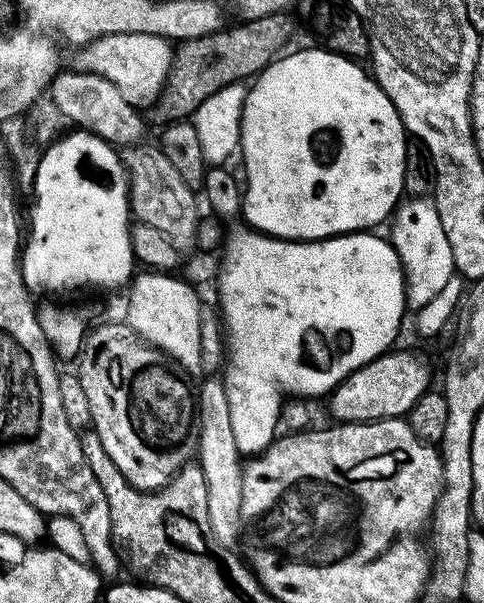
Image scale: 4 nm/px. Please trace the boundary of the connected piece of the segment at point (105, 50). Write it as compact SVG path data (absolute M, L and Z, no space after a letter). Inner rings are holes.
M104 34L82 45L77 52L76 69L103 76L115 84L127 104L138 108L152 107L157 101L175 57L170 39L160 38L157 34Z

